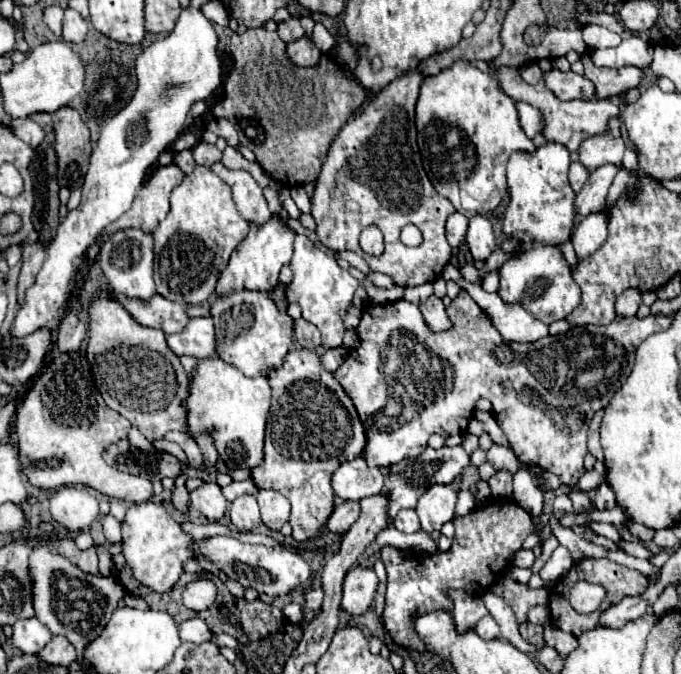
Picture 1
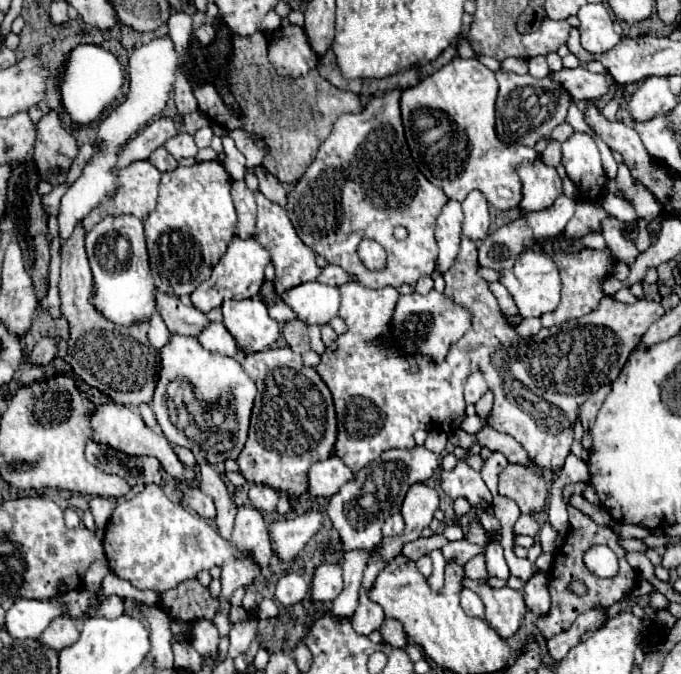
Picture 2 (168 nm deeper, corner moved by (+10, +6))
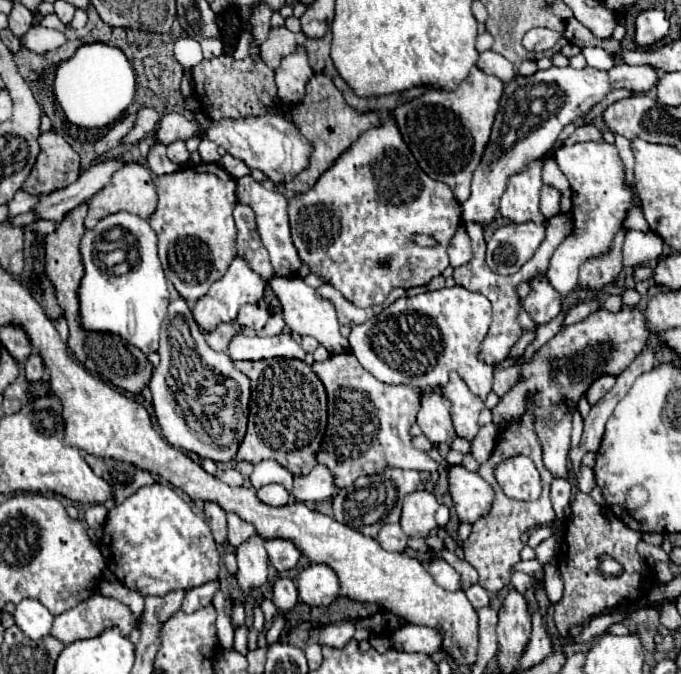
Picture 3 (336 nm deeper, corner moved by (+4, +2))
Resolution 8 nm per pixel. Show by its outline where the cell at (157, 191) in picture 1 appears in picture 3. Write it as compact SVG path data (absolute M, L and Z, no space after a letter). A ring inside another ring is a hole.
M125 164L119 170L119 174L115 174L115 178L111 180L111 186L105 186L89 202L89 214L85 218L85 228L91 230L105 216L115 214L115 212L121 212L121 210L131 212L131 214L135 214L139 218L149 218L157 210L157 204L159 204L159 196L157 196L157 190L155 190L155 182L153 182L151 172L145 166L141 166L141 164Z

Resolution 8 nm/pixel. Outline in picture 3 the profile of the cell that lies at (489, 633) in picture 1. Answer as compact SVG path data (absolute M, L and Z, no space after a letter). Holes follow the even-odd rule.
M473 584L465 594L467 594L467 598L469 598L469 602L473 604L473 608L475 608L475 610L479 610L479 608L487 606L487 604L489 604L489 600L491 600L491 598L489 598L489 594L487 594L479 584Z

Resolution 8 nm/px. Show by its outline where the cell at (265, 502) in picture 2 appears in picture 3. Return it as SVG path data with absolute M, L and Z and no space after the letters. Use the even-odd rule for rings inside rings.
M267 484L259 488L257 498L269 506L285 506L289 502L289 494L281 484Z

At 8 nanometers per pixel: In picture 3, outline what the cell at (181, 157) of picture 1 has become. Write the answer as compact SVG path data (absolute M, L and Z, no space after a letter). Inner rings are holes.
M153 144L151 150L149 150L149 156L147 156L147 164L151 168L151 172L155 176L165 176L165 174L171 174L171 172L177 172L179 166L173 164L169 158L167 158L167 152L165 152L165 146L163 144Z

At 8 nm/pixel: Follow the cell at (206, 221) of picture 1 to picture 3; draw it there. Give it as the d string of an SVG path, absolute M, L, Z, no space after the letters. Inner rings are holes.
M197 164L163 178L155 178L155 186L159 206L151 214L149 222L159 238L159 260L169 284L173 284L181 298L185 298L193 308L237 256L237 228L233 220L237 182L217 164Z

